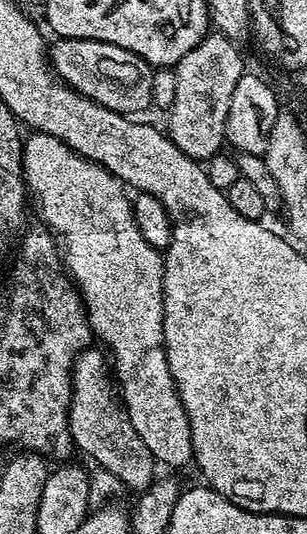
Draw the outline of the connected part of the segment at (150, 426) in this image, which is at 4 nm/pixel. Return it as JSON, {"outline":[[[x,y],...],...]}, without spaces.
{"outline":[[[33,132],[24,139],[23,142],[23,173],[28,193],[37,201],[37,210],[41,213],[41,218],[46,227],[54,235],[59,236],[59,253],[63,259],[64,269],[67,271],[72,283],[81,295],[82,302],[85,303],[85,312],[89,319],[89,326],[93,329],[94,335],[98,339],[102,338],[104,349],[111,355],[112,365],[115,367],[115,378],[120,386],[119,397],[125,407],[129,422],[139,433],[139,438],[143,440],[144,446],[151,452],[154,461],[160,465],[167,465],[173,468],[189,463],[193,458],[193,445],[191,444],[190,421],[187,420],[185,405],[179,400],[179,392],[175,380],[171,376],[171,368],[167,368],[167,352],[165,351],[165,341],[163,340],[163,272],[165,263],[163,261],[162,251],[157,250],[147,240],[143,240],[143,232],[135,224],[133,215],[133,204],[130,191],[118,175],[113,174],[107,168],[103,168],[98,162],[88,162],[81,153],[72,150],[67,144],[63,144],[57,139],[57,136],[47,136],[40,132]]]}

